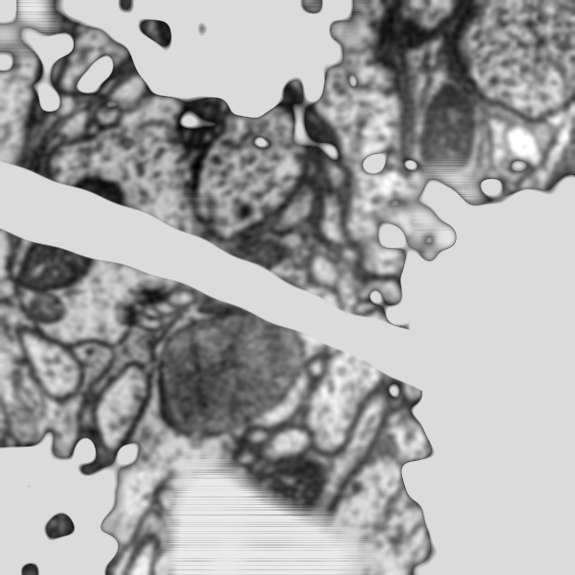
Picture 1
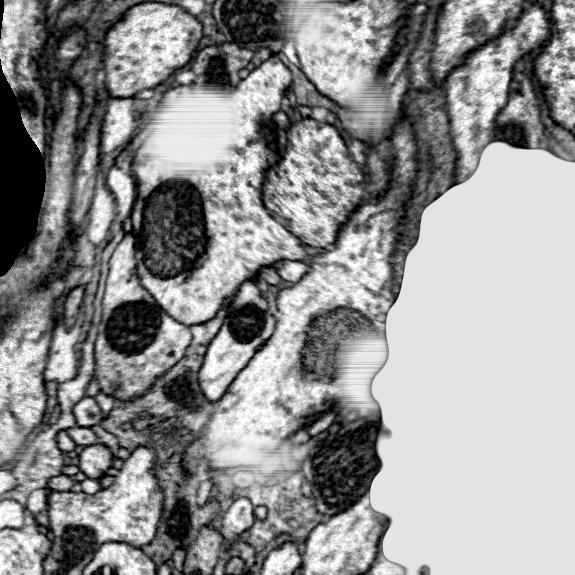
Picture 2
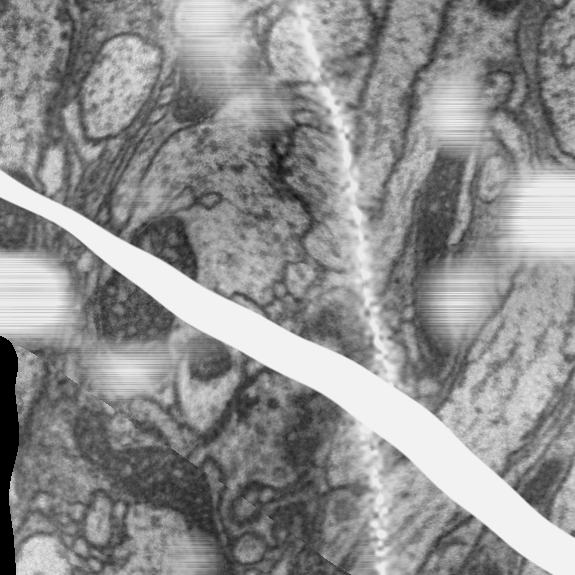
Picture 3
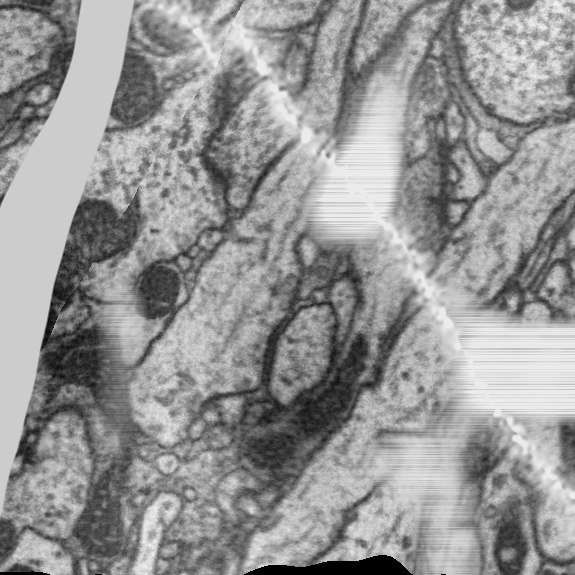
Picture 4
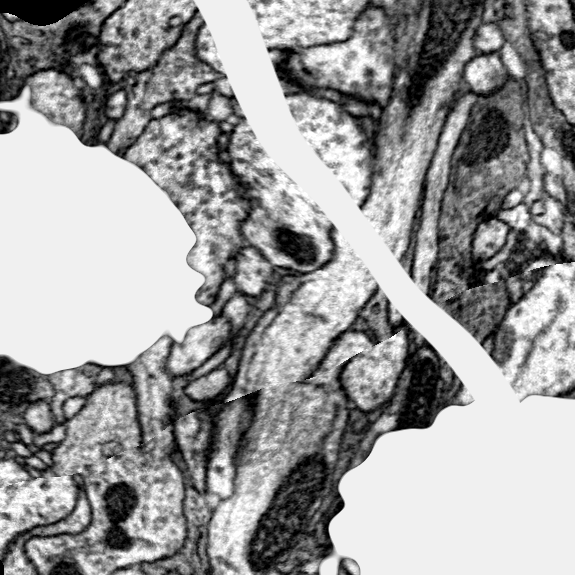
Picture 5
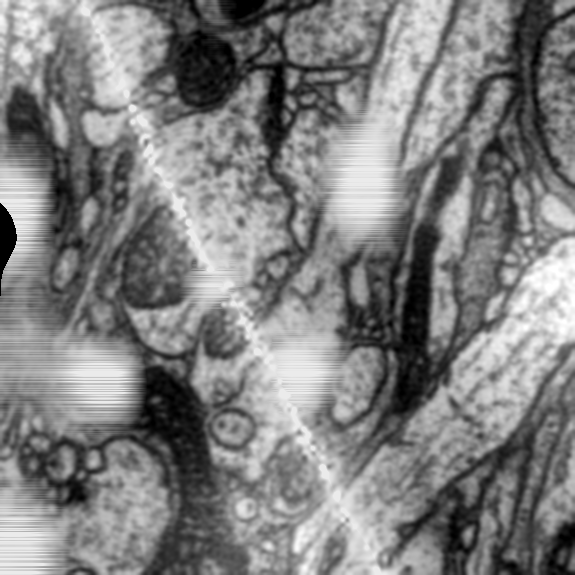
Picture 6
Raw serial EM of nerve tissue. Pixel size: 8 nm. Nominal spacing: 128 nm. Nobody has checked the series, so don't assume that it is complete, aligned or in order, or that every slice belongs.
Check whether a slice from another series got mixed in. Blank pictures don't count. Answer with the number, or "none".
none

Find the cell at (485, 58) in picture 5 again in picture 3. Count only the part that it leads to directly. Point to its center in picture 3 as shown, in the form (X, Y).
(509, 132)

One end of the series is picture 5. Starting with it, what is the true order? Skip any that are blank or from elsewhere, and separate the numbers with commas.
5, 3, 6, 4, 2, 1

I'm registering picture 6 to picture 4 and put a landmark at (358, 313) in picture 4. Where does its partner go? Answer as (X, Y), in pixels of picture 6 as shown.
(407, 355)

